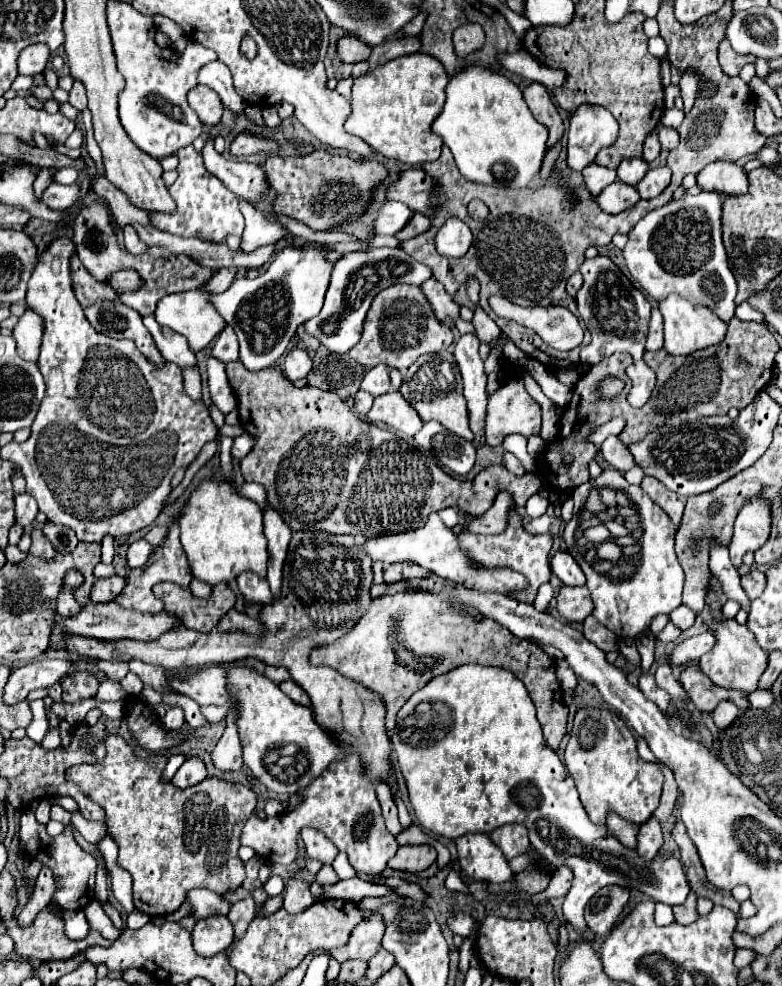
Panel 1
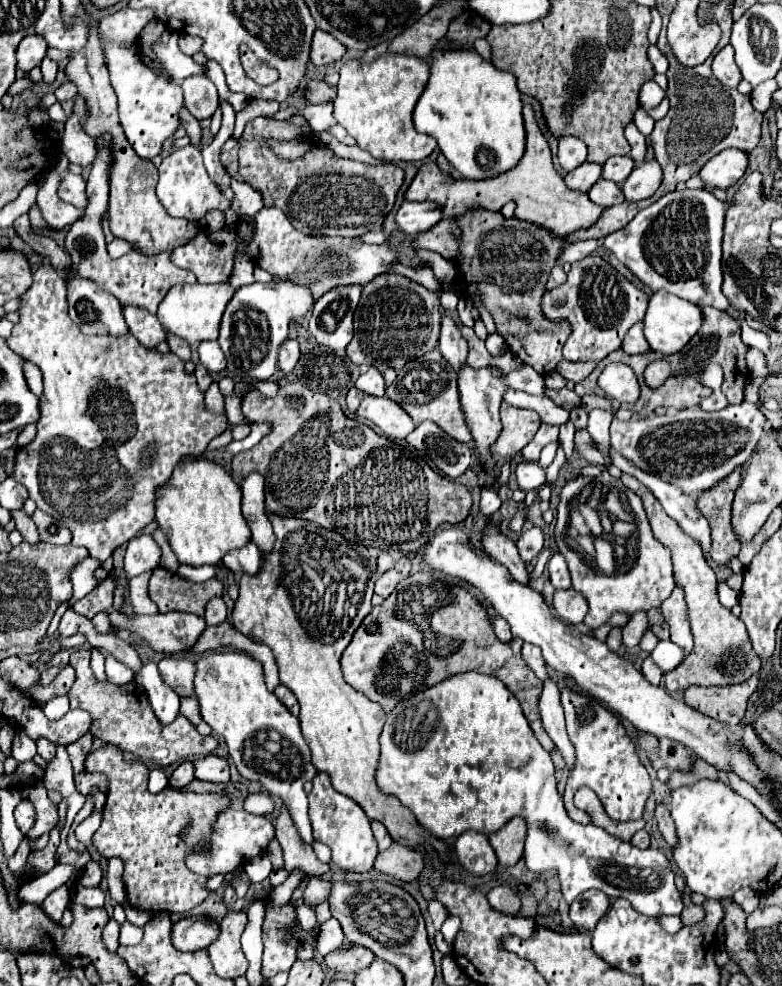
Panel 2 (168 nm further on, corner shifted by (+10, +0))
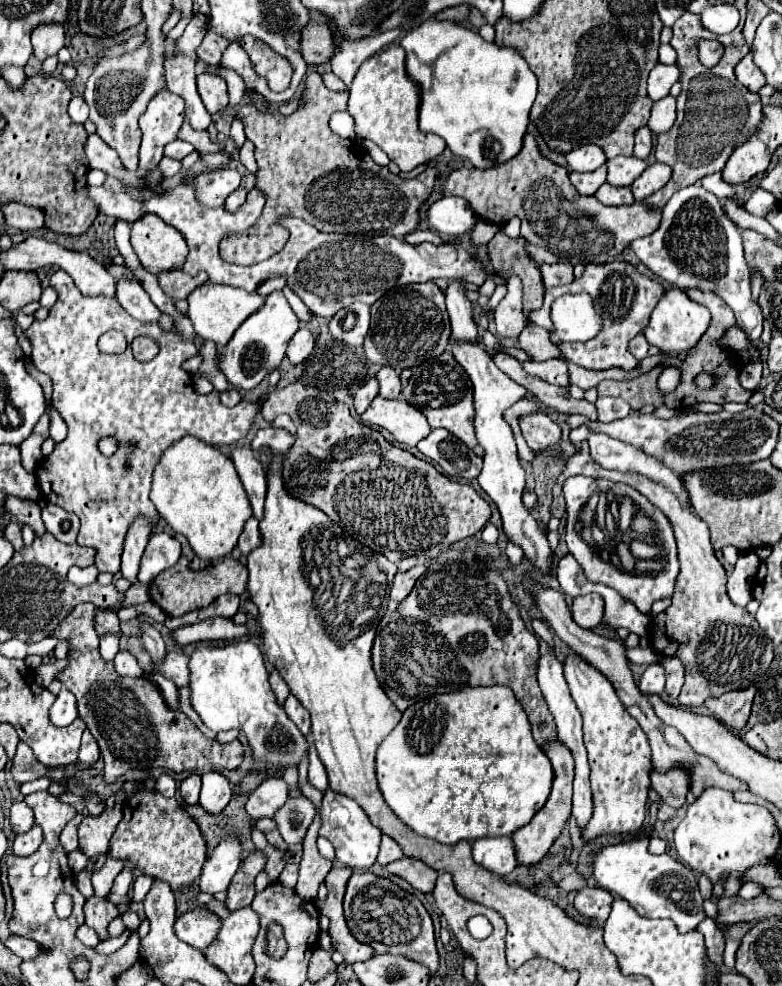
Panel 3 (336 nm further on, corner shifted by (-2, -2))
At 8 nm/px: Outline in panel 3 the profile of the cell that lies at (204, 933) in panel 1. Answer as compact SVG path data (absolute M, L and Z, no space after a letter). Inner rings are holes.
M192 909L180 915L174 923L174 933L180 941L204 951L220 931L220 919L206 909Z

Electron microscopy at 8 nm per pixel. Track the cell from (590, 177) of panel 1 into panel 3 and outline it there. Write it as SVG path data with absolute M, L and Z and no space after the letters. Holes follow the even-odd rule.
M606 165L598 167L596 171L590 171L590 173L572 171L570 181L580 195L594 195L598 191L598 187L606 181Z

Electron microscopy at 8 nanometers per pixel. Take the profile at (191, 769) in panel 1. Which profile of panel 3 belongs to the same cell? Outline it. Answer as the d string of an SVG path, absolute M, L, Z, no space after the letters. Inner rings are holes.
M188 775L180 785L180 795L186 805L196 805L200 795L200 775Z

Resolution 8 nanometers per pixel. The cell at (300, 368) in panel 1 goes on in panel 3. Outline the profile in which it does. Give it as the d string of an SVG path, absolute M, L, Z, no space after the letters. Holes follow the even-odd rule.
M298 329L298 333L294 333L294 337L288 343L288 351L286 357L290 359L290 363L302 363L314 349L314 335L308 329Z

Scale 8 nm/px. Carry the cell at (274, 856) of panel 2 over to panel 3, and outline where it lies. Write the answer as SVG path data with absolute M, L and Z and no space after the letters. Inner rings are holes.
M304 795L288 797L288 801L276 811L274 823L288 845L302 843L310 823L316 817L316 807Z

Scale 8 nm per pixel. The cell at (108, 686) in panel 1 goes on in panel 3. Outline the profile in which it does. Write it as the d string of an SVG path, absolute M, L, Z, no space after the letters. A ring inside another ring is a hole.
M116 633L100 635L100 649L102 649L102 657L106 661L112 661L114 655L116 655L116 649L120 649L118 647L118 635Z

